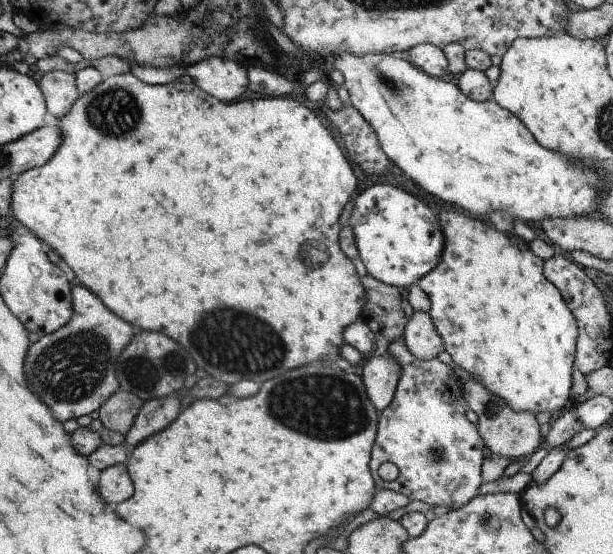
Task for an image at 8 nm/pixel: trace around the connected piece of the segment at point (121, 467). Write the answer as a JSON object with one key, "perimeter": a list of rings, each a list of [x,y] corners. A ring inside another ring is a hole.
{"perimeter":[[[124,463],[113,465],[103,469],[99,472],[101,480],[99,480],[99,494],[101,500],[105,500],[107,504],[119,504],[127,498],[133,496],[133,482],[129,480],[129,473],[127,472]]]}

